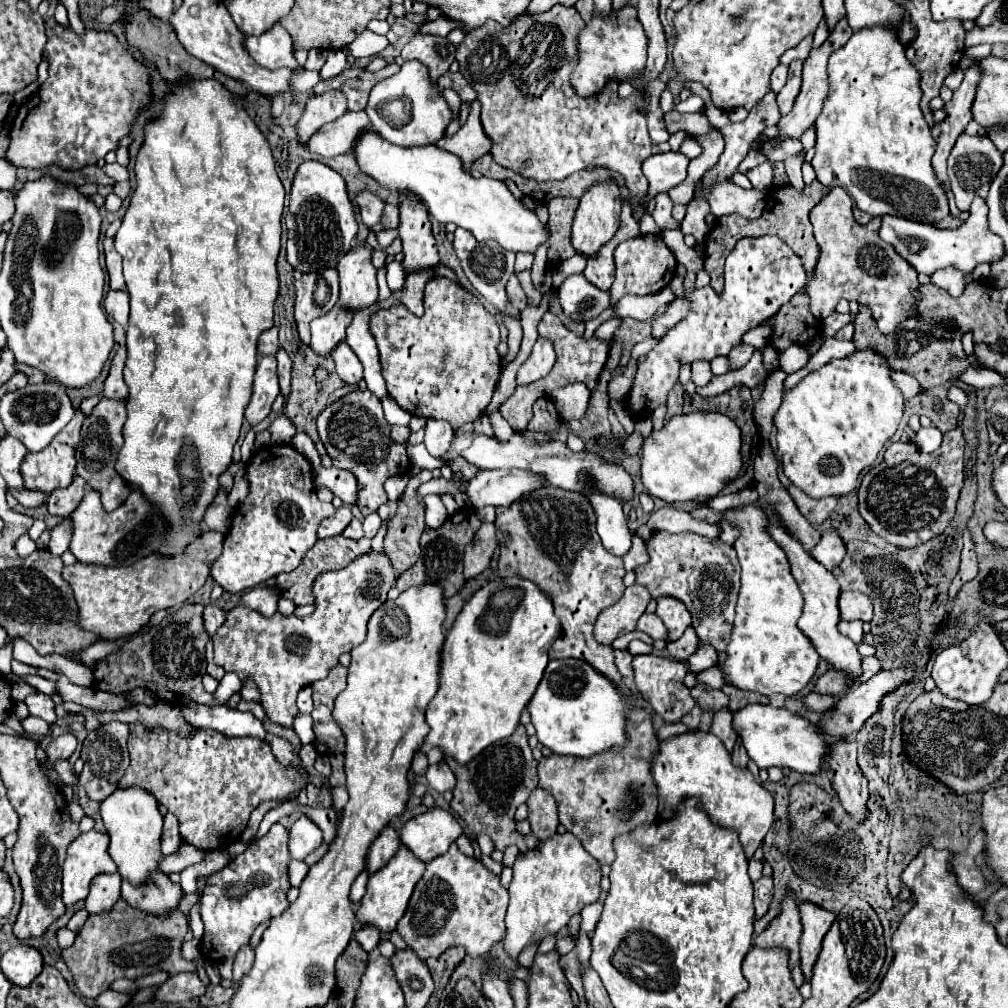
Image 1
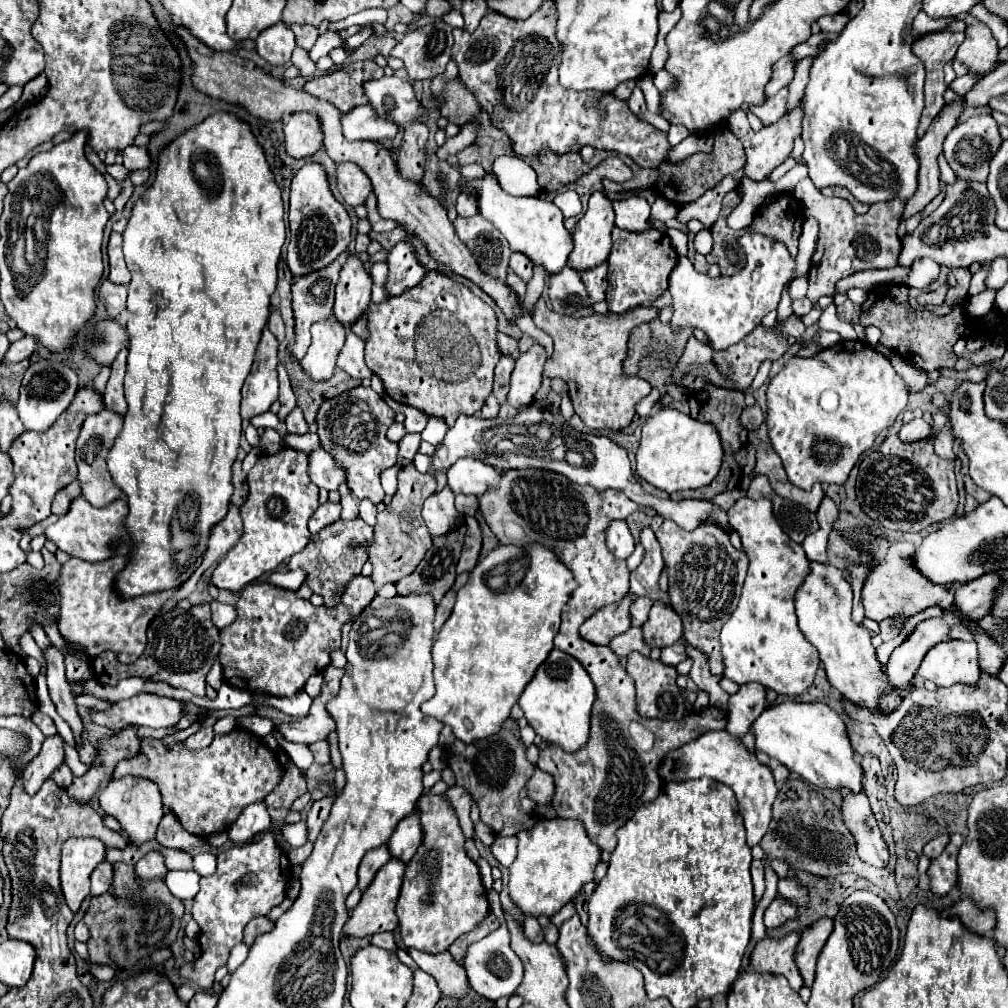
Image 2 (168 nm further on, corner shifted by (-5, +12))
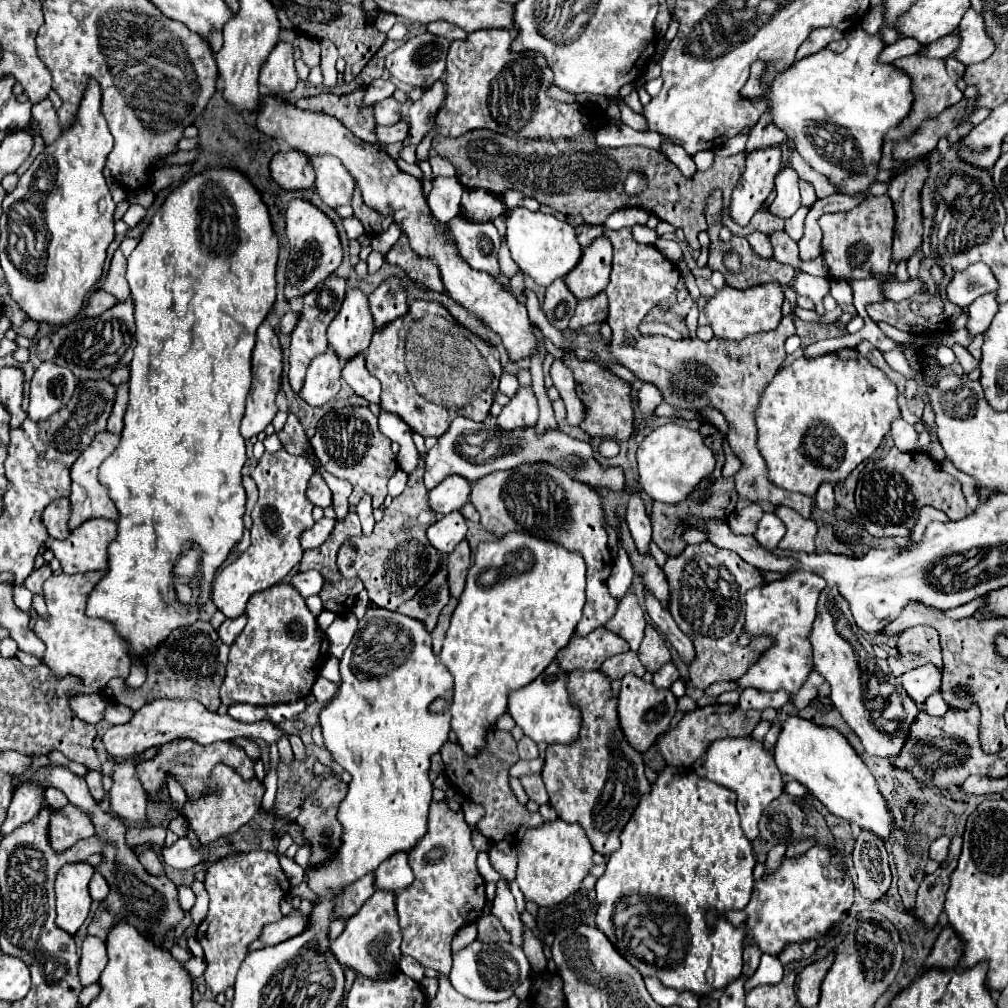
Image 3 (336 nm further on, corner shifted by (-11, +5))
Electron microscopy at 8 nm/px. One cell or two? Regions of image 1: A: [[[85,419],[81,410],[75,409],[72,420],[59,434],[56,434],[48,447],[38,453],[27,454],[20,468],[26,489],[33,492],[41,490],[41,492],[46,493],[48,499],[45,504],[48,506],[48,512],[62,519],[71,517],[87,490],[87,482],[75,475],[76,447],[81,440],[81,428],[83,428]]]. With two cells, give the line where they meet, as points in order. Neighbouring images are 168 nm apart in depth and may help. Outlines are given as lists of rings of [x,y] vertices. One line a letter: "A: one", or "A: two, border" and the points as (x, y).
A: two, border (75, 475), (66, 486), (62, 488), (56, 487), (49, 495)

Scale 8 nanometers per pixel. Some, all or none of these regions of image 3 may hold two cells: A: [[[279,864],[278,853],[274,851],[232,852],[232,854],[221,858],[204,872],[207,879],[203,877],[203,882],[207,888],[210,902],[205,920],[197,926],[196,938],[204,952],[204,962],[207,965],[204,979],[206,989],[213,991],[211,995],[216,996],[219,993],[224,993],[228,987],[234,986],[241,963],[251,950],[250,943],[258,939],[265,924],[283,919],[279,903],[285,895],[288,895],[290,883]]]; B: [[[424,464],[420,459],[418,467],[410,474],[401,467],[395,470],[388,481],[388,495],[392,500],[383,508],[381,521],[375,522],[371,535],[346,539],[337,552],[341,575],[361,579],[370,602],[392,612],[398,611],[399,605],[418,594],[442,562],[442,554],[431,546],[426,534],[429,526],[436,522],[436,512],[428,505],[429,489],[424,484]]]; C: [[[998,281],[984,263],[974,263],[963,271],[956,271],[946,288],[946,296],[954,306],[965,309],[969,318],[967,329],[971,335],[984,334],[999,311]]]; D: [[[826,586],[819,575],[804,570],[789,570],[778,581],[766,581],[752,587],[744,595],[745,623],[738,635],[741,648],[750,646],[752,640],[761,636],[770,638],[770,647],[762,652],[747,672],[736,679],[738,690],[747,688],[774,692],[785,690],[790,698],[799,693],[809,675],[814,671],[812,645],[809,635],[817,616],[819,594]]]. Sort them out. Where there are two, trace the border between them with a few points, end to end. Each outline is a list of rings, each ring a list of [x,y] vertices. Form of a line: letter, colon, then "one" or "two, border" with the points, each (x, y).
A: one
B: two, border (409, 474), (402, 491), (392, 498)
C: two, border (995, 292), (991, 291), (981, 294), (965, 309)
D: one

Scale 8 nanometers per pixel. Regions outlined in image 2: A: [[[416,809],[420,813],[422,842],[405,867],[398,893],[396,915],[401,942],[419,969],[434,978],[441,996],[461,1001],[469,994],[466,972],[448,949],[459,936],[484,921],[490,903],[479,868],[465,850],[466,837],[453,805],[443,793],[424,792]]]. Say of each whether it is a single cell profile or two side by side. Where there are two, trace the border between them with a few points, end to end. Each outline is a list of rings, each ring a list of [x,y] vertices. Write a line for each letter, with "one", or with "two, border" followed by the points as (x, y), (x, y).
A: two, border (406, 949), (411, 947), (427, 953), (438, 953), (445, 949), (447, 950)

